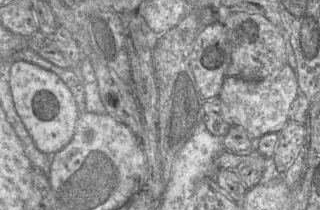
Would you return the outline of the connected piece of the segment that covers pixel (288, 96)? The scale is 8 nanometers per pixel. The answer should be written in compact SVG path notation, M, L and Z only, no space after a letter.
M285 64L276 75L260 81L248 81L226 76L219 97L223 102L223 115L231 125L239 125L254 140L268 133L279 133L289 121L289 110L300 93L297 73Z

